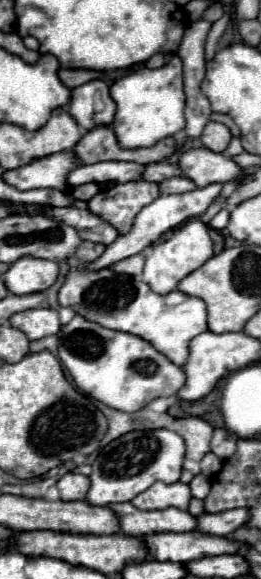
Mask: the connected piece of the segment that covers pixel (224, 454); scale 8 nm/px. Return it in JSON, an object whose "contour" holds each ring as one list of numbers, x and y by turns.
{"contour":[[217,428,211,440,211,452,221,460,227,460,231,458,231,454,235,454,235,448,237,448,235,444,237,444,237,438,233,434,229,434,225,428]]}

